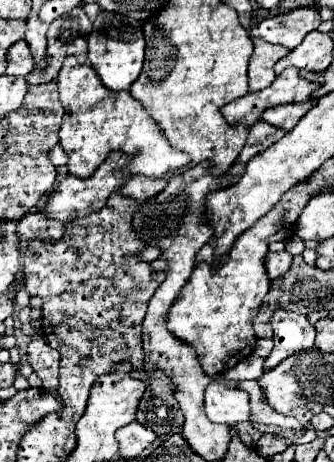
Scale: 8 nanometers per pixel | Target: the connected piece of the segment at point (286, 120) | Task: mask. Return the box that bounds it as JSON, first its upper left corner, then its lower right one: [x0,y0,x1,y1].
[263,101,313,131]

